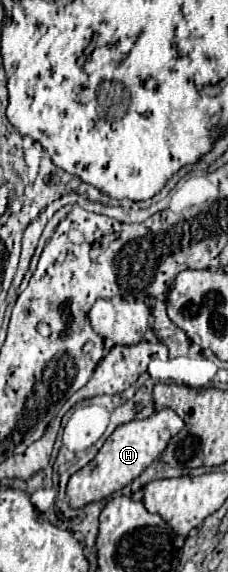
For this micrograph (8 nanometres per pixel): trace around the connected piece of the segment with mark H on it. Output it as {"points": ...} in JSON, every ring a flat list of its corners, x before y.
{"points":[[173,409,155,411,147,419,135,419,119,425,103,443,93,461,71,475,67,483,67,501,73,509,85,507,87,503,107,499,111,493,121,491,133,479,137,479,167,447,169,439,183,429,183,419]]}

